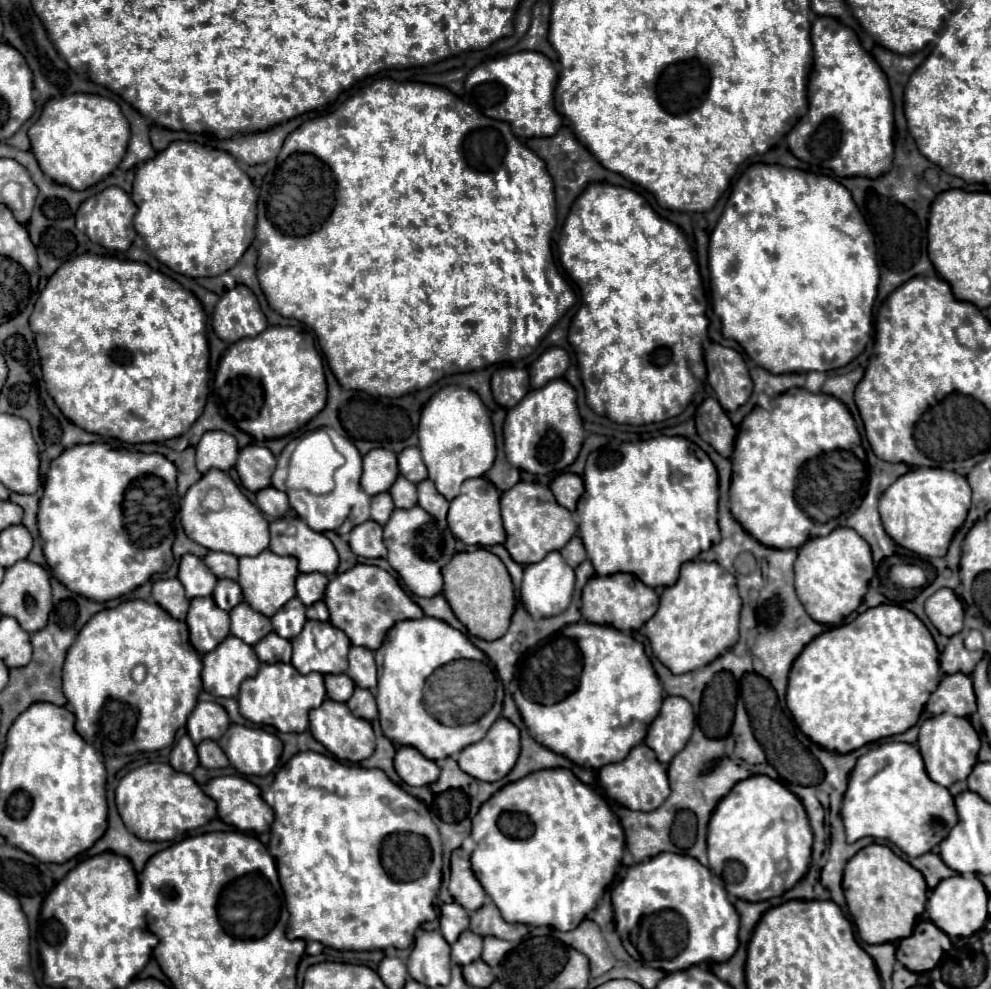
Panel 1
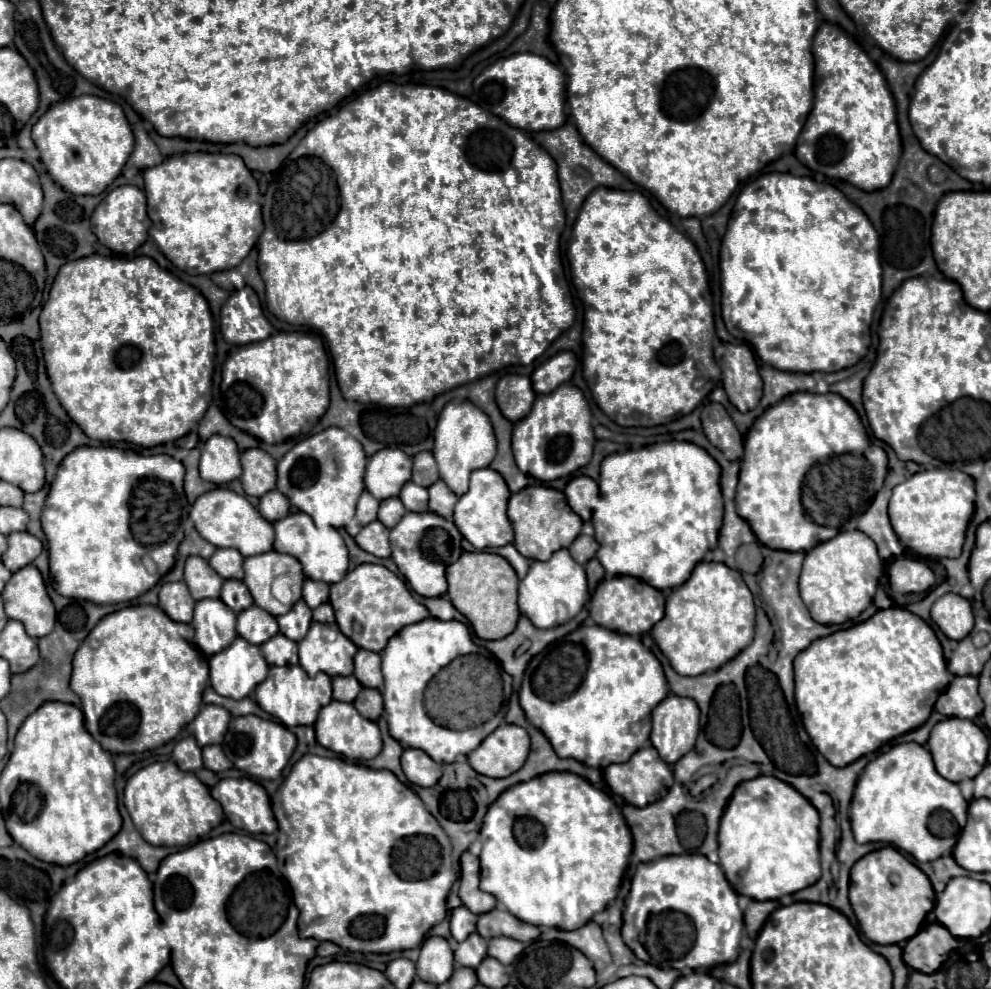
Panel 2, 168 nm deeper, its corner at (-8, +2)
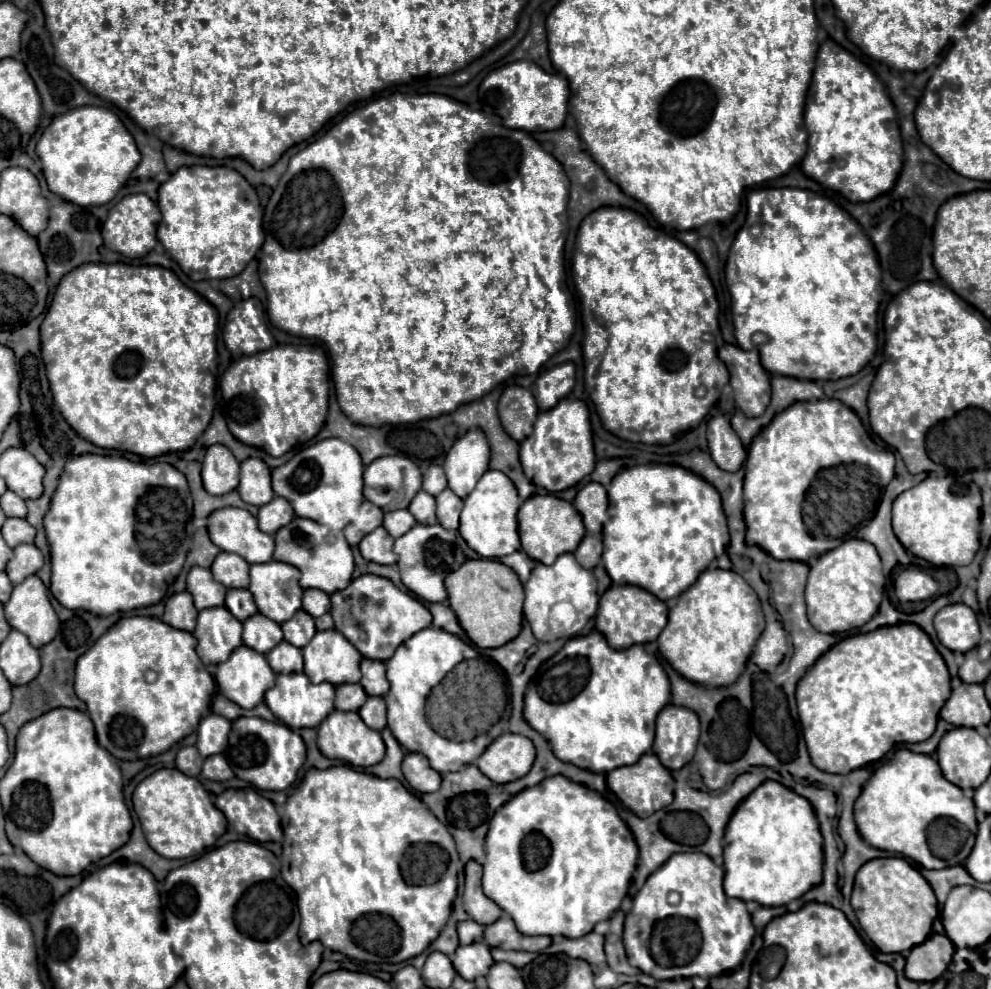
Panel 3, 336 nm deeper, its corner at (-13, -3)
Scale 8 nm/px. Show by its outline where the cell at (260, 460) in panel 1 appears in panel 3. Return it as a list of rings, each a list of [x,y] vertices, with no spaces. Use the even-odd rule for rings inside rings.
[[[245,459],[241,463],[241,481],[237,491],[249,505],[267,505],[275,491],[271,487],[271,469],[263,459]]]

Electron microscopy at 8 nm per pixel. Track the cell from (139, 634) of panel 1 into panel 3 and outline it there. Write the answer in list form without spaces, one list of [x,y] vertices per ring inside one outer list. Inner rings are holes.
[[[155,617],[119,619],[95,645],[77,659],[75,693],[87,705],[87,713],[95,725],[97,743],[117,759],[143,759],[159,755],[191,735],[203,711],[215,693],[215,681],[195,653],[195,637],[189,631],[173,629]],[[147,671],[155,671],[157,679],[149,681]]]

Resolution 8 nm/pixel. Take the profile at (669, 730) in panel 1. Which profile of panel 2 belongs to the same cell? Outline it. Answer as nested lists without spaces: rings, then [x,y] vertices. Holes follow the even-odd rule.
[[[668,694],[652,712],[650,742],[666,764],[674,764],[694,748],[698,728],[700,710],[694,700]]]

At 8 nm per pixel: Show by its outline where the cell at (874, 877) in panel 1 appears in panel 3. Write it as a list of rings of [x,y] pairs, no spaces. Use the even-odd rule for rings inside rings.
[[[903,857],[867,861],[855,875],[851,905],[861,929],[883,953],[903,953],[923,943],[937,917],[937,899],[925,877]]]

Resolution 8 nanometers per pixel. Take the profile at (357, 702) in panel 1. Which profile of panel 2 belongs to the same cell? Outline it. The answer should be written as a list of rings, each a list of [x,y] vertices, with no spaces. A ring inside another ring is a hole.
[[[362,688],[362,692],[354,700],[354,706],[366,720],[378,720],[378,716],[382,714],[382,694],[372,688]]]

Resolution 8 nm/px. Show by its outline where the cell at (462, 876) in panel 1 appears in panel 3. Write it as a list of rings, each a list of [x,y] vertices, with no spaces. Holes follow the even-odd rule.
[[[469,861],[465,865],[465,891],[463,891],[463,905],[467,915],[473,921],[479,921],[481,925],[491,925],[493,921],[497,921],[501,917],[501,907],[491,901],[483,889],[481,889],[481,865],[477,861]]]

